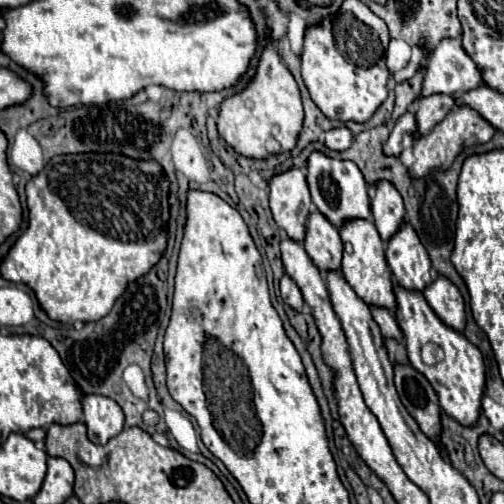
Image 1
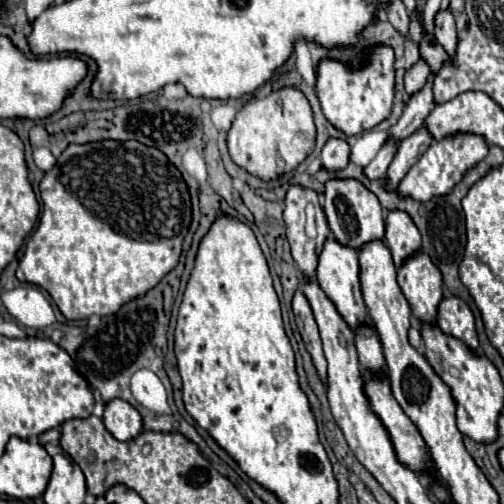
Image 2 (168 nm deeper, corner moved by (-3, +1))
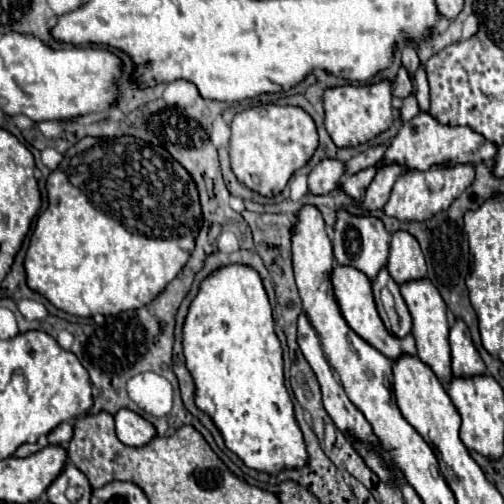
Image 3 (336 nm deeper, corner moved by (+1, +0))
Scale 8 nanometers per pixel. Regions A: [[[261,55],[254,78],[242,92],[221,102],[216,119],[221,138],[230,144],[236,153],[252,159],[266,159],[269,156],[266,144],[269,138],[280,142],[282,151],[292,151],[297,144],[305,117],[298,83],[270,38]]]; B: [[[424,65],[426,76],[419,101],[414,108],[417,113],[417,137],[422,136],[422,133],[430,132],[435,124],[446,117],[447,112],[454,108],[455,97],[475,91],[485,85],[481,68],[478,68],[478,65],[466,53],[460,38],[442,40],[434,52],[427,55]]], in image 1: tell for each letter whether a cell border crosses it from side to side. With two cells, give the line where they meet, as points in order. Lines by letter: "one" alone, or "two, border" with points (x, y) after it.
A: one
B: two, border (455, 96), (451, 93), (434, 92), (420, 97)

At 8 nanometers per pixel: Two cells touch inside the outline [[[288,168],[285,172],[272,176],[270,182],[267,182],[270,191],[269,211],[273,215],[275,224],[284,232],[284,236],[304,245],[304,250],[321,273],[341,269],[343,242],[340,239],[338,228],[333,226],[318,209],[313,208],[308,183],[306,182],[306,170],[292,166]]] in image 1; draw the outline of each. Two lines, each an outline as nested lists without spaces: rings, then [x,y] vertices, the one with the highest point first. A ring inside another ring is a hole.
[[[292,166],[288,168],[267,182],[270,191],[269,211],[284,236],[301,243],[313,203],[306,182],[306,170]]]
[[[312,208],[308,213],[305,236],[301,243],[321,273],[341,269],[343,242],[339,230],[318,209]]]

